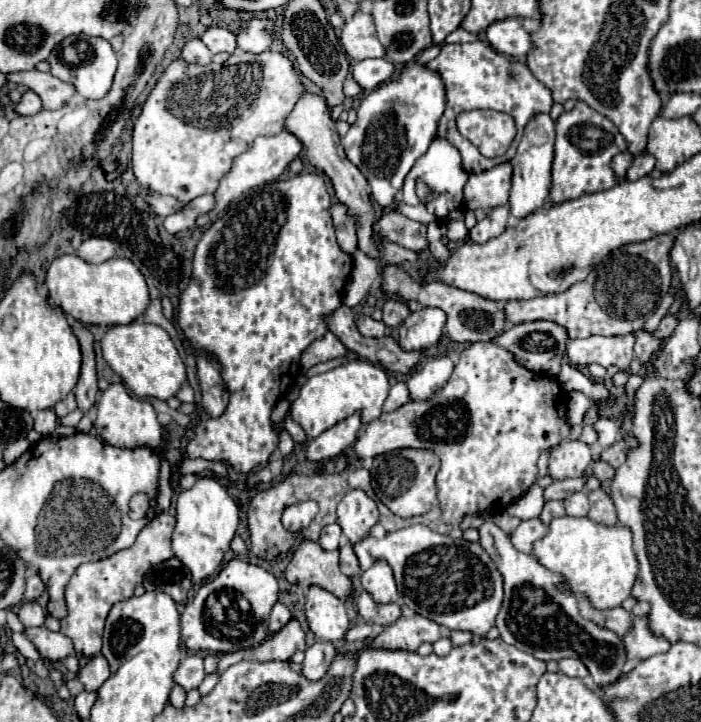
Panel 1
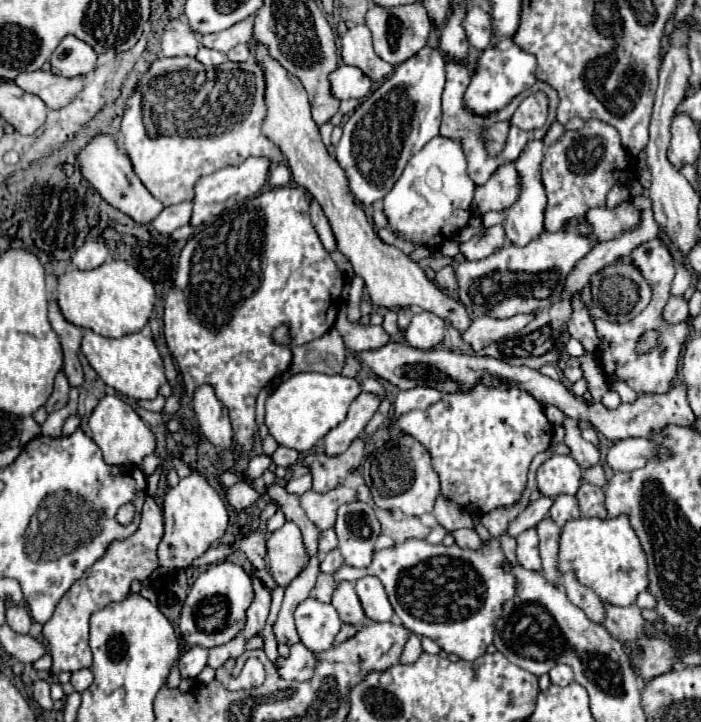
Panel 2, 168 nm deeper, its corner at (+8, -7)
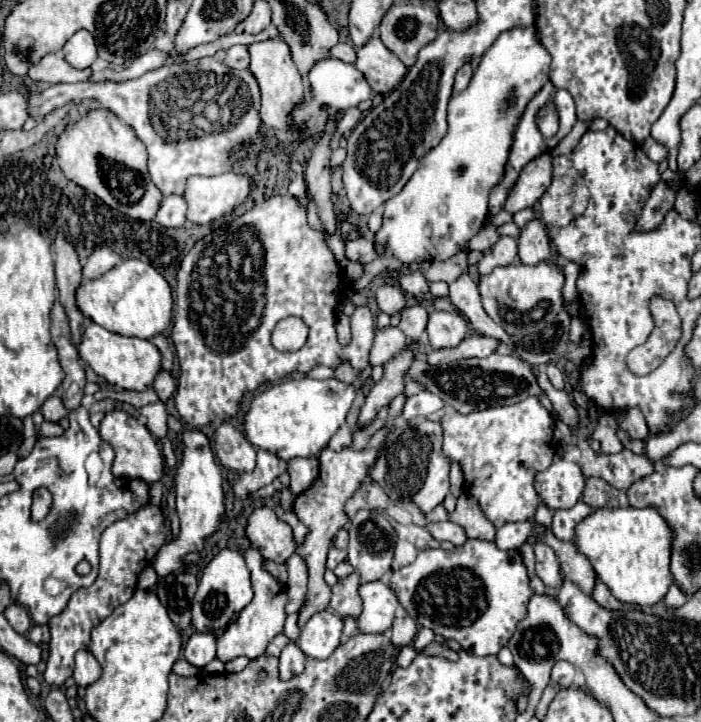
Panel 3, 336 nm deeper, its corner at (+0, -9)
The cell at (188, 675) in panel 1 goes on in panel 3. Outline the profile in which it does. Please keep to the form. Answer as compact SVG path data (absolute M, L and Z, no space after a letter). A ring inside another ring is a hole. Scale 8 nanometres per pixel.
M193 633L183 651L185 659L193 667L205 667L215 659L215 637L211 633Z

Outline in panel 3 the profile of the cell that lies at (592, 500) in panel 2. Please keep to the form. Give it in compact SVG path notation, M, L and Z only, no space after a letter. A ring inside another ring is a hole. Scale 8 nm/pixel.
M589 477L585 491L583 491L583 501L593 509L617 509L619 507L619 491L611 485L607 485L603 479Z

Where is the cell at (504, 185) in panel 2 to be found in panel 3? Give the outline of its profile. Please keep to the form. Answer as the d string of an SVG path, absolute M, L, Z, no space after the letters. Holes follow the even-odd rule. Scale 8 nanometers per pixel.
M545 153L525 165L525 169L521 171L519 179L515 181L513 189L507 195L505 211L513 215L521 209L533 207L539 201L539 197L547 191L549 183L551 183L551 155Z

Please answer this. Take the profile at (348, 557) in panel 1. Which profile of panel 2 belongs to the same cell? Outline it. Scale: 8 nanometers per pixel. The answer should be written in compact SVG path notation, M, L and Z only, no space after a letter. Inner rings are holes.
M337 549L329 551L323 561L321 561L321 571L323 573L335 573L335 569L339 569L343 565L343 559L341 559L341 553Z

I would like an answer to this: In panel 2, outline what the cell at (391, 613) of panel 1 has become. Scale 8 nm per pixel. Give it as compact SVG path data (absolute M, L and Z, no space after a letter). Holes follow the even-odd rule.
M339 581L337 583L331 605L337 609L343 623L359 625L359 623L367 621L367 617L363 613L363 607L361 607L361 601L359 601L359 597L353 589L353 583L349 583L349 581Z

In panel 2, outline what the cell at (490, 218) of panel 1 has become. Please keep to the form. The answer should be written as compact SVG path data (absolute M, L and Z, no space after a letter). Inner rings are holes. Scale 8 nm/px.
M501 225L489 227L483 235L475 235L473 239L461 243L461 253L465 255L465 259L471 261L479 261L495 251L499 251L499 247L505 245L505 231Z

